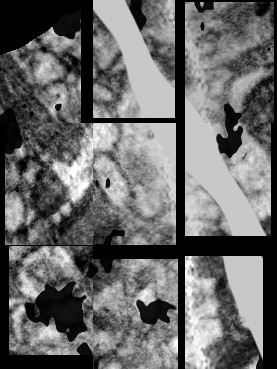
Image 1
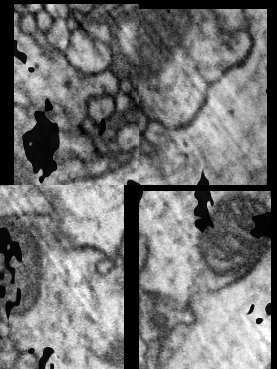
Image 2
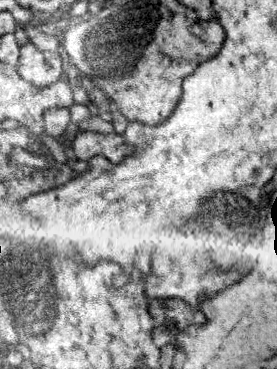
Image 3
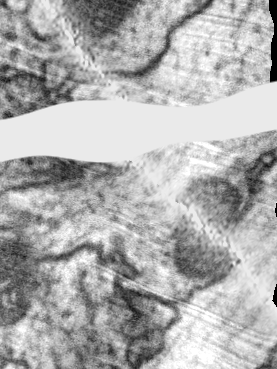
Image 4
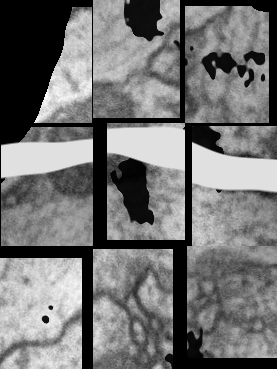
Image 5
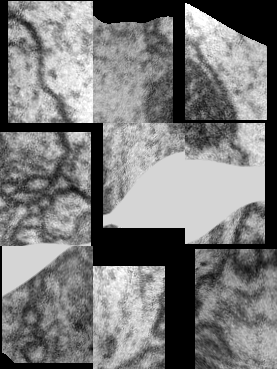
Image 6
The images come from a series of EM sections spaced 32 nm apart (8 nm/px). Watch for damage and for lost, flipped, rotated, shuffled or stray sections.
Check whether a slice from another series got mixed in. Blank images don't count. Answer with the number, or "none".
1

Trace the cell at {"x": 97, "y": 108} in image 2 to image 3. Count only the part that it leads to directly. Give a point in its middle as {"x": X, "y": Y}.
{"x": 56, "y": 120}

